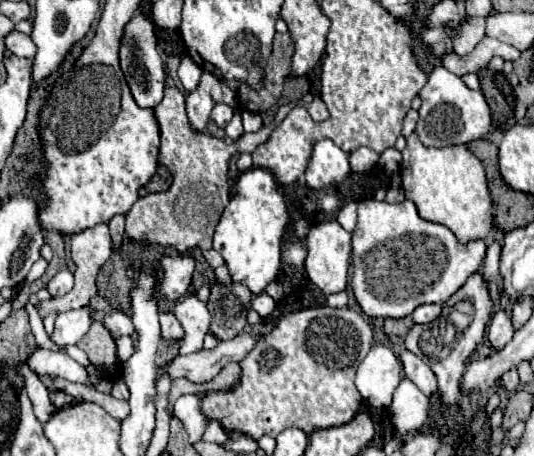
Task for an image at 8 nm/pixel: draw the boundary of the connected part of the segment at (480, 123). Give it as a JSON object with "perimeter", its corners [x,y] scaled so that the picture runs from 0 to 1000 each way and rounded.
{"perimeter":[[[826,140],[803,158],[803,175],[785,202],[785,215],[792,219],[792,228],[785,237],[781,294],[792,320],[833,325],[833,320],[875,316],[904,303],[919,285],[919,241],[904,215],[904,202],[878,197],[860,167],[845,162]]]}

